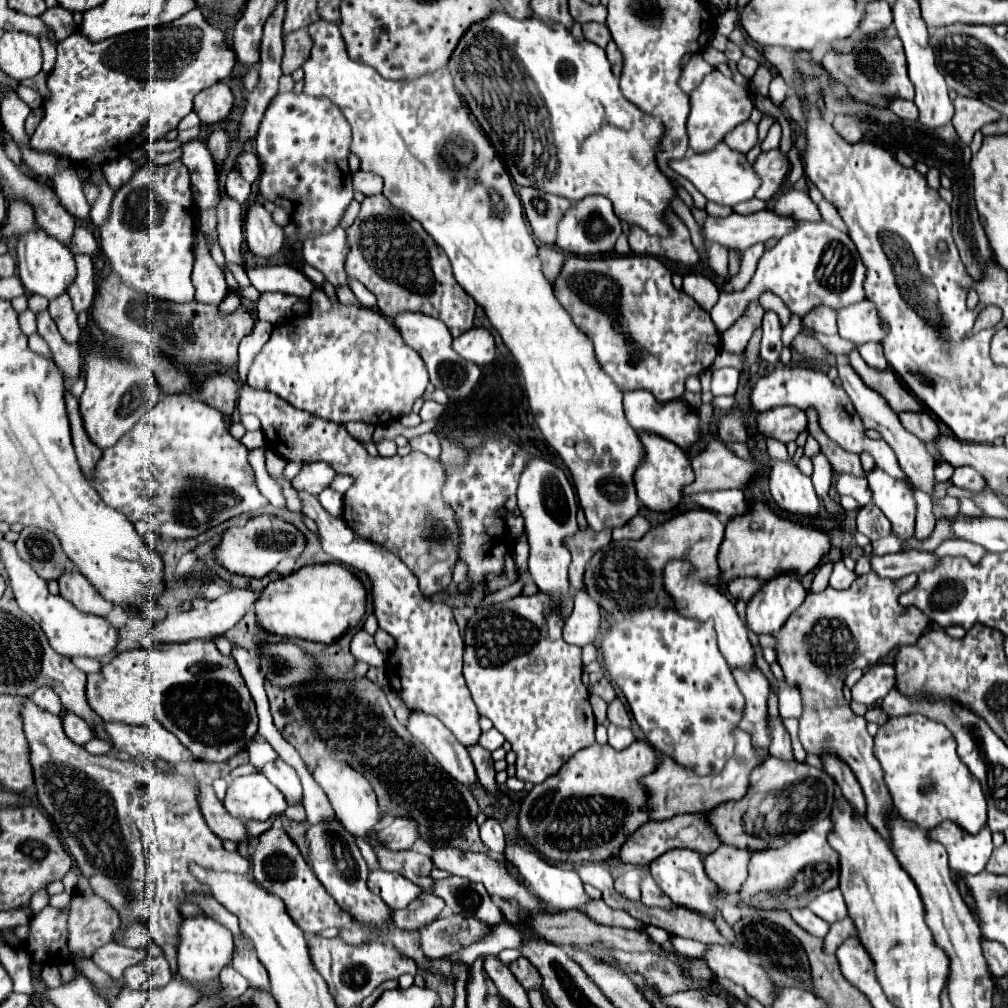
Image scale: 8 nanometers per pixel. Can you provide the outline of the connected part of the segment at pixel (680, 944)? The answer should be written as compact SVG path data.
M671 934L670 942L674 946L677 945L677 947L675 947L675 948L679 952L681 952L687 956L693 957L693 958L702 957L707 950L707 945L705 945L699 941L682 938L682 937L674 935L674 934Z

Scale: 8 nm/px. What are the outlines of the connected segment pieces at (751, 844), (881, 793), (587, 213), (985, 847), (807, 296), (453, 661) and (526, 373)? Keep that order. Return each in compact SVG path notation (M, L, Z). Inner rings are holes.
M723 802L719 808L713 808L707 812L707 822L719 836L721 844L735 846L735 848L747 848L747 850L765 850L771 848L771 840L763 840L757 836L751 836L743 828L743 814L747 810L745 802Z
M875 572L857 576L857 580L847 588L847 590L835 590L835 588L825 588L819 594L809 594L805 602L789 616L785 626L773 634L777 638L777 662L781 664L785 672L785 682L791 686L797 686L803 698L803 714L799 718L799 740L807 752L821 754L821 752L835 752L839 758L847 760L851 770L855 772L865 800L867 800L867 822L873 824L889 840L887 832L887 814L893 808L893 802L889 798L887 786L883 784L883 770L879 760L873 754L873 738L867 732L867 720L863 716L853 714L849 708L847 700L843 698L843 682L845 676L853 668L869 668L875 664L879 658L887 656L893 648L901 644L915 644L915 640L925 632L925 628L931 624L931 620L919 612L919 608L903 608L897 598L899 594L911 590L915 586L917 576L907 574L905 578L899 580L889 580L889 578L879 578Z
M587 196L573 204L573 208L563 216L559 222L559 234L557 234L557 248L561 248L567 254L575 256L595 256L605 254L615 248L617 238L621 236L621 220L615 216L613 206L603 196Z
M947 820L933 828L931 838L945 846L949 854L949 868L953 872L979 874L985 870L993 852L989 826L983 826L977 834L969 834L955 822Z
M799 220L799 228L795 232L781 238L771 250L765 250L757 264L755 276L747 284L747 288L735 294L723 292L719 296L719 302L713 306L709 314L715 320L719 332L725 332L743 314L747 302L759 298L765 290L775 292L785 302L785 306L799 318L803 318L817 306L829 306L833 310L839 310L859 300L865 300L863 290L865 272L867 268L861 262L861 256L847 234L833 228L825 220L823 222Z
M299 492L303 502L302 514L317 522L321 548L335 560L363 572L371 582L373 612L379 626L389 632L397 648L387 660L387 676L393 690L401 696L411 712L437 716L463 746L479 740L479 712L463 678L463 640L453 612L443 602L431 602L419 594L417 580L409 568L383 546L357 536L341 518L333 518L321 506L317 496Z
M319 20L307 30L315 44L303 62L303 92L313 98L327 98L343 112L351 126L351 152L359 156L361 170L375 172L383 178L383 196L395 208L421 222L449 256L455 280L483 306L493 328L511 350L539 430L573 476L587 524L597 532L627 524L641 508L633 474L643 464L645 446L639 434L629 426L623 412L623 392L603 372L591 340L571 322L565 308L555 300L553 286L541 272L537 244L523 214L521 200L511 186L511 174L497 158L485 134L473 124L469 108L457 94L449 70L441 68L439 72L407 82L385 80L367 64L359 64L347 56L337 22ZM449 164L465 166L449 170Z

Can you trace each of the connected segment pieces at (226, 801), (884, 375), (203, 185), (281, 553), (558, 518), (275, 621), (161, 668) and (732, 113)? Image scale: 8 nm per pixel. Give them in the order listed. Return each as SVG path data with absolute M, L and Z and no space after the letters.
M261 772L235 778L223 798L223 806L233 818L267 820L287 808L287 800Z
M851 352L849 354L849 362L853 366L853 370L859 374L859 378L875 392L879 392L885 402L891 406L893 412L917 412L923 410L921 402L901 384L901 380L897 378L895 372L891 372L891 368L879 372L871 366L867 366L863 362L863 358L859 356L859 352Z
M201 140L181 144L181 162L191 174L191 186L195 202L201 210L217 206L217 172L213 158Z
M253 516L245 526L225 530L221 542L213 548L213 558L219 566L223 566L233 574L261 578L273 572L283 558L287 556L299 558L303 548L305 548L305 538L293 524L277 516Z
M531 456L521 472L519 488L517 488L517 502L519 510L525 520L525 530L531 546L529 554L529 572L539 586L539 590L547 592L555 604L557 610L565 616L573 610L573 598L569 594L569 580L567 580L567 568L571 564L571 554L567 548L563 548L563 538L571 532L577 532L577 504L575 504L575 492L561 468L557 468L551 462L545 462L543 458Z
M341 564L303 566L267 584L255 602L255 614L259 626L273 636L331 644L361 622L365 614L365 596L363 584Z
M191 640L181 644L153 644L147 650L129 650L117 654L97 674L87 674L87 702L103 722L145 724L147 712L161 722L163 728L173 732L179 742L191 750L193 756L205 762L223 762L245 748L257 734L255 702L241 678L233 658L223 656L211 640Z
M713 70L703 78L703 82L689 94L691 100L691 112L687 118L687 136L689 136L689 146L695 152L709 152L713 150L723 138L735 130L741 122L745 122L751 116L753 102L749 100L749 92L735 84L733 78L725 78L719 70Z

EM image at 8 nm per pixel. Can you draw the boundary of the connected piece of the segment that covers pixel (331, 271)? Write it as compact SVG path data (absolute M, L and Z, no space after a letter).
M337 226L333 232L317 236L317 240L307 240L303 244L305 262L321 270L335 288L349 286L343 268L345 254L347 254L347 242L345 242L345 230L341 226Z

